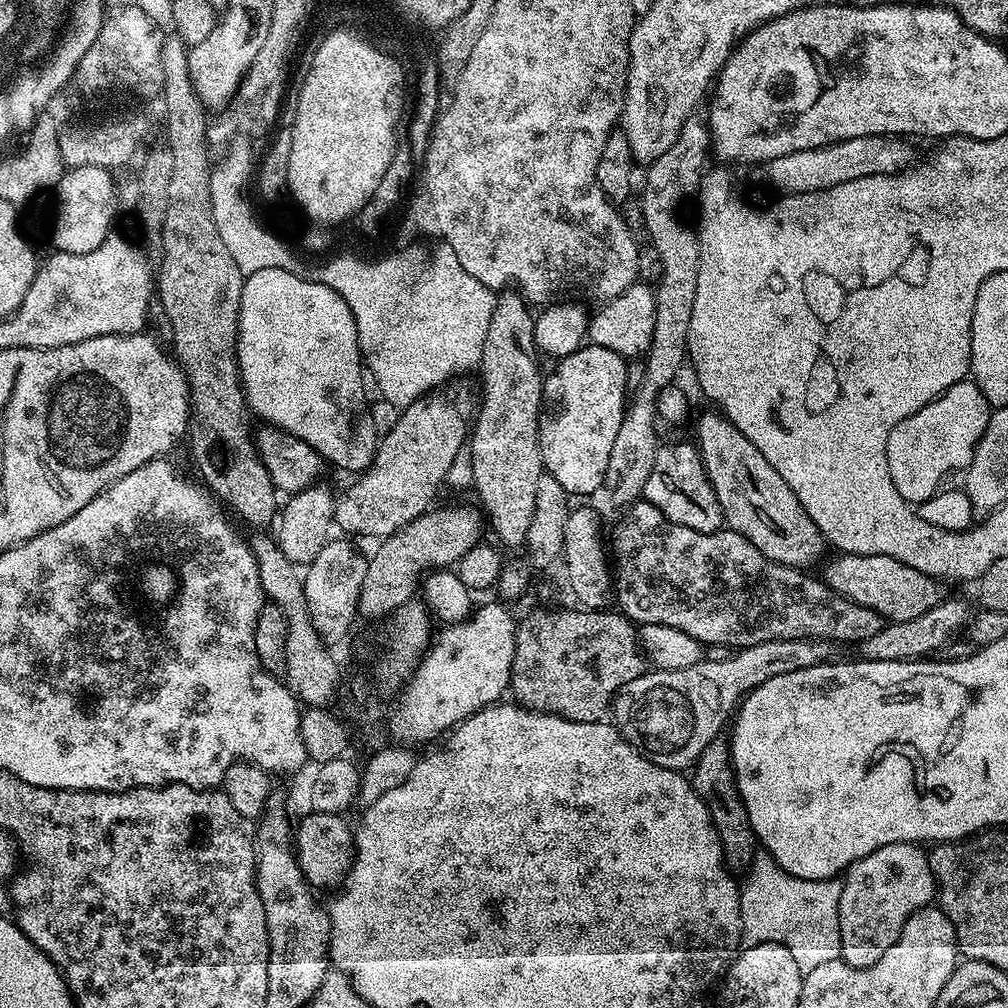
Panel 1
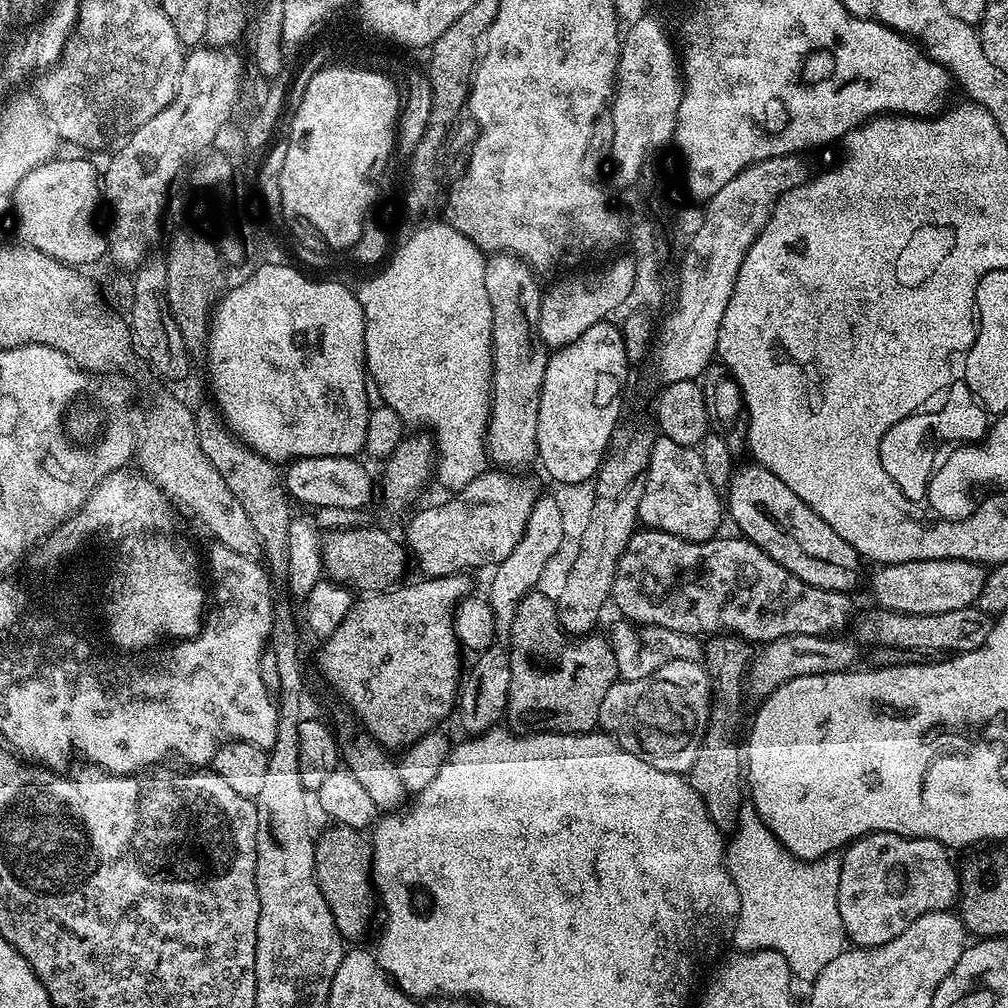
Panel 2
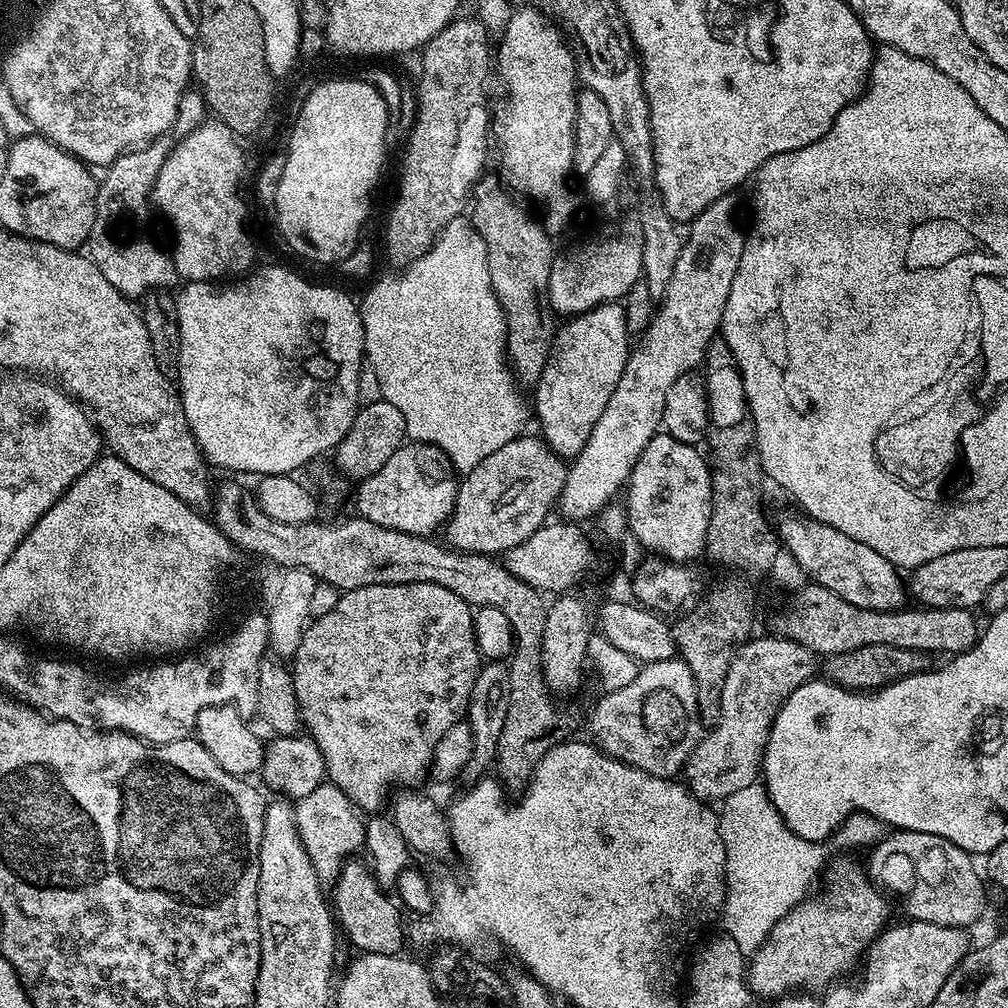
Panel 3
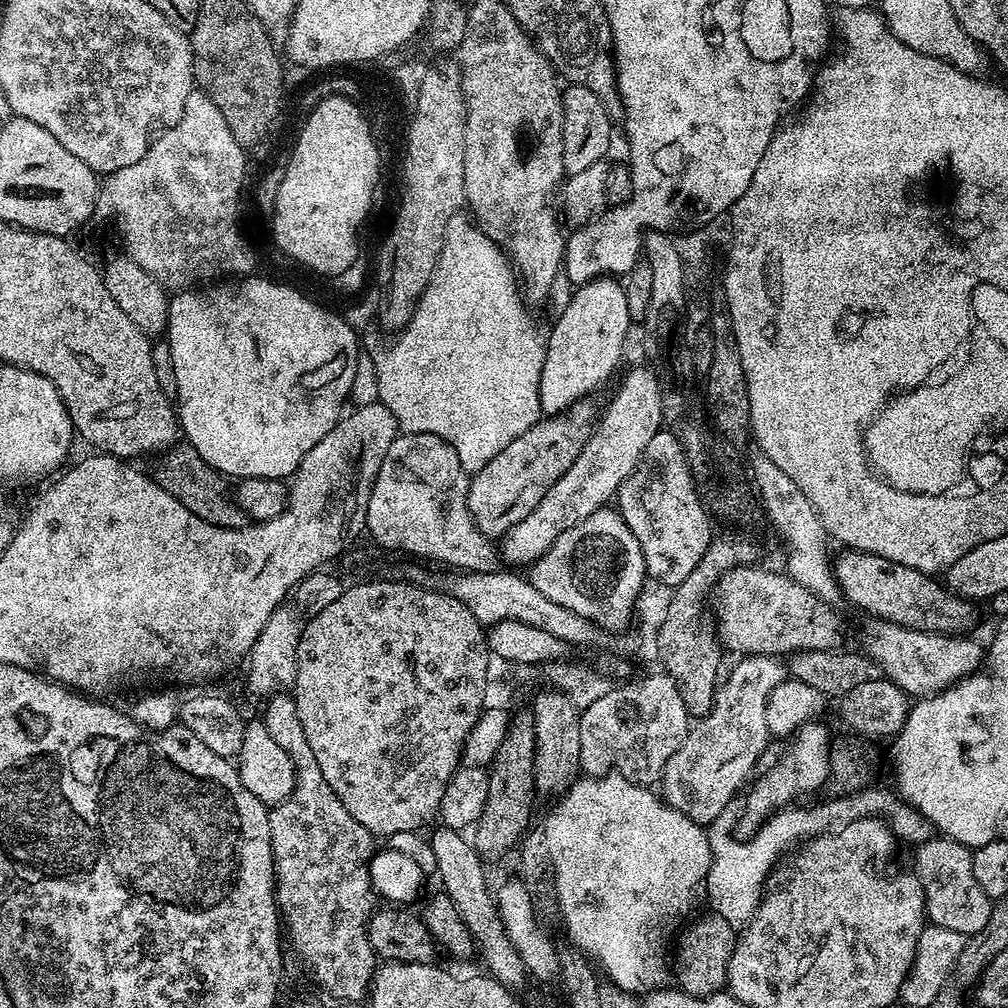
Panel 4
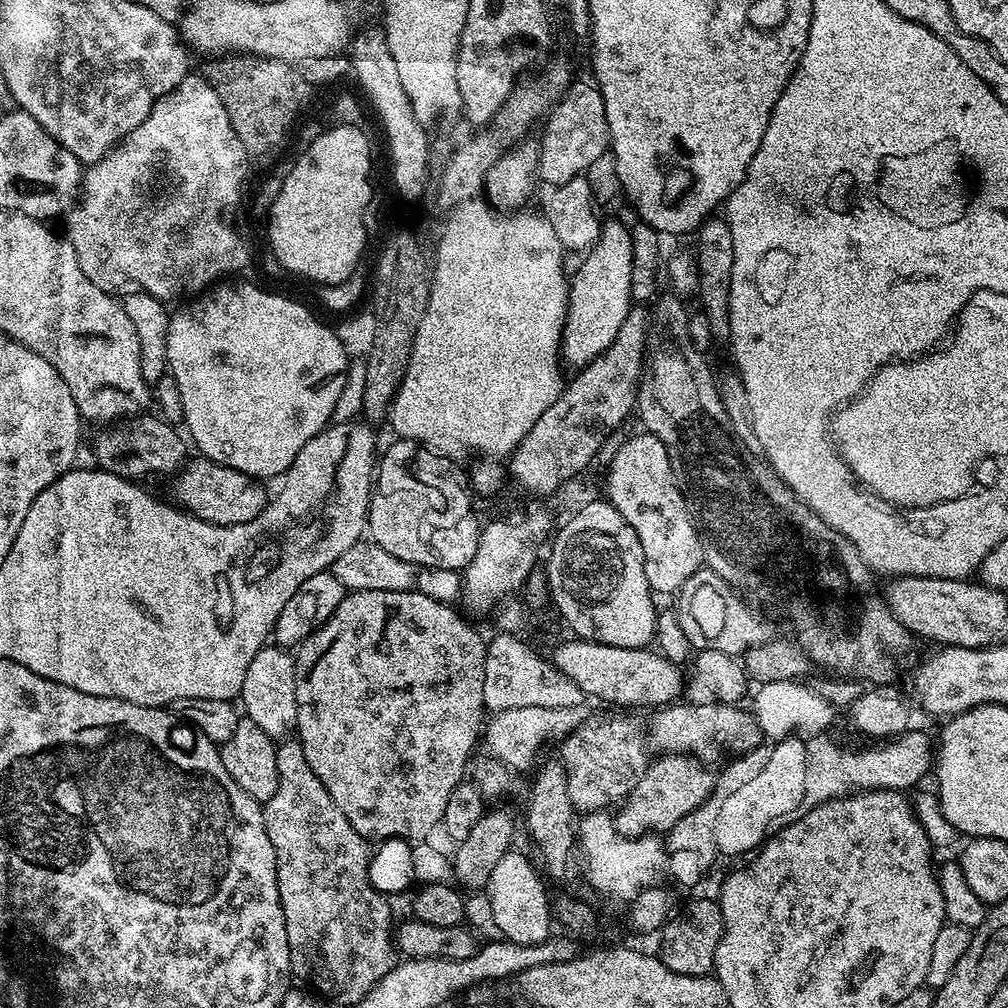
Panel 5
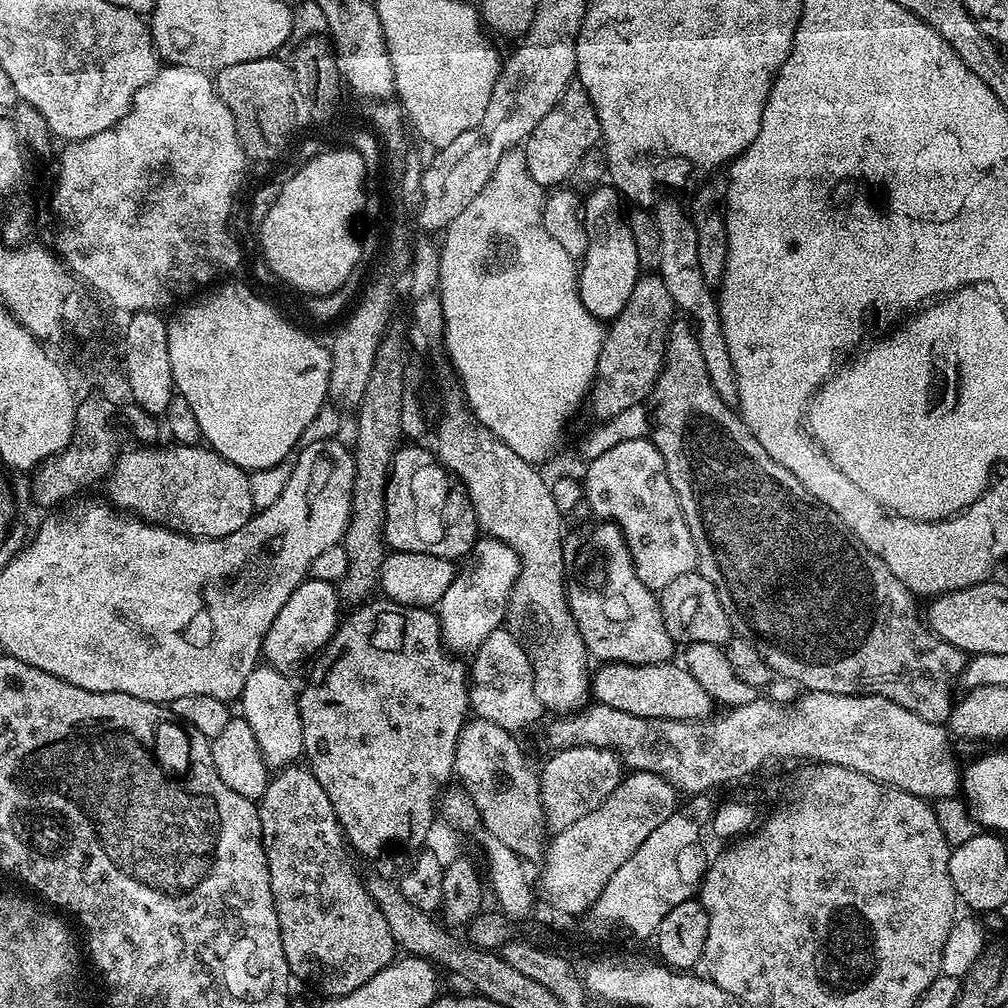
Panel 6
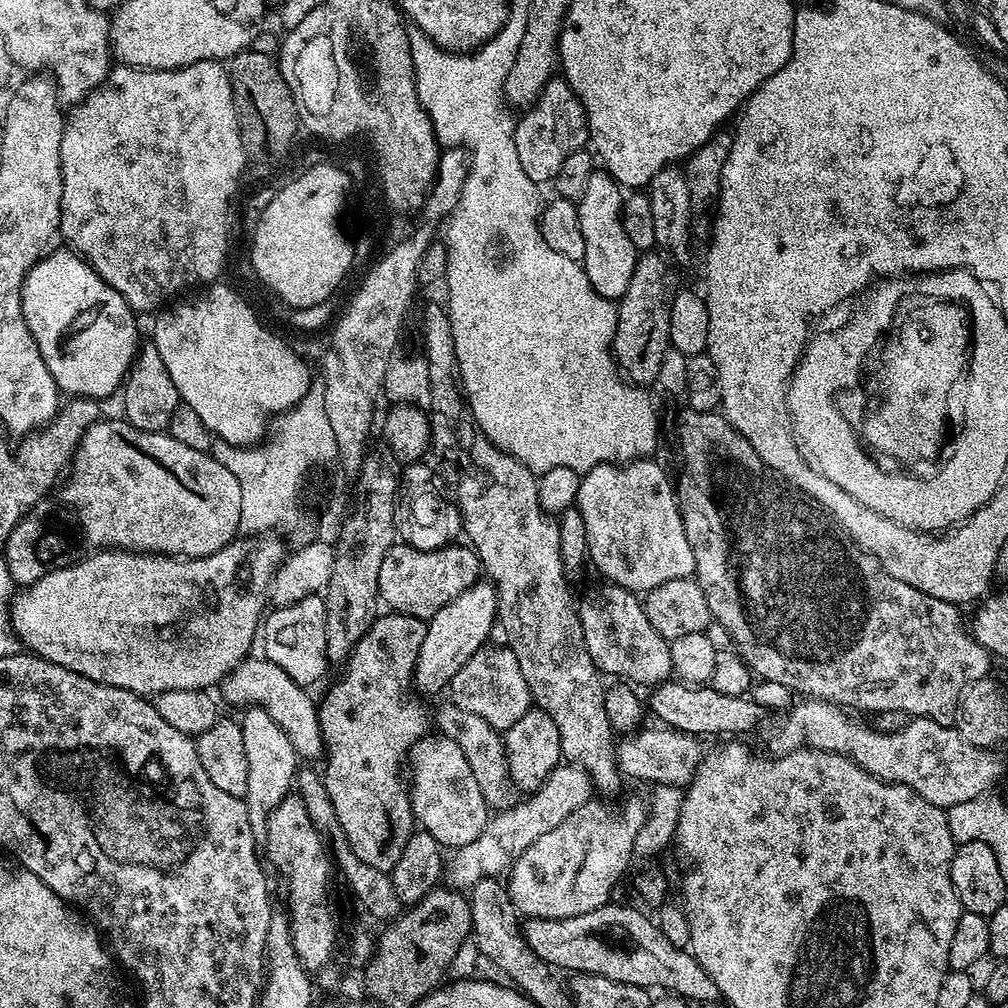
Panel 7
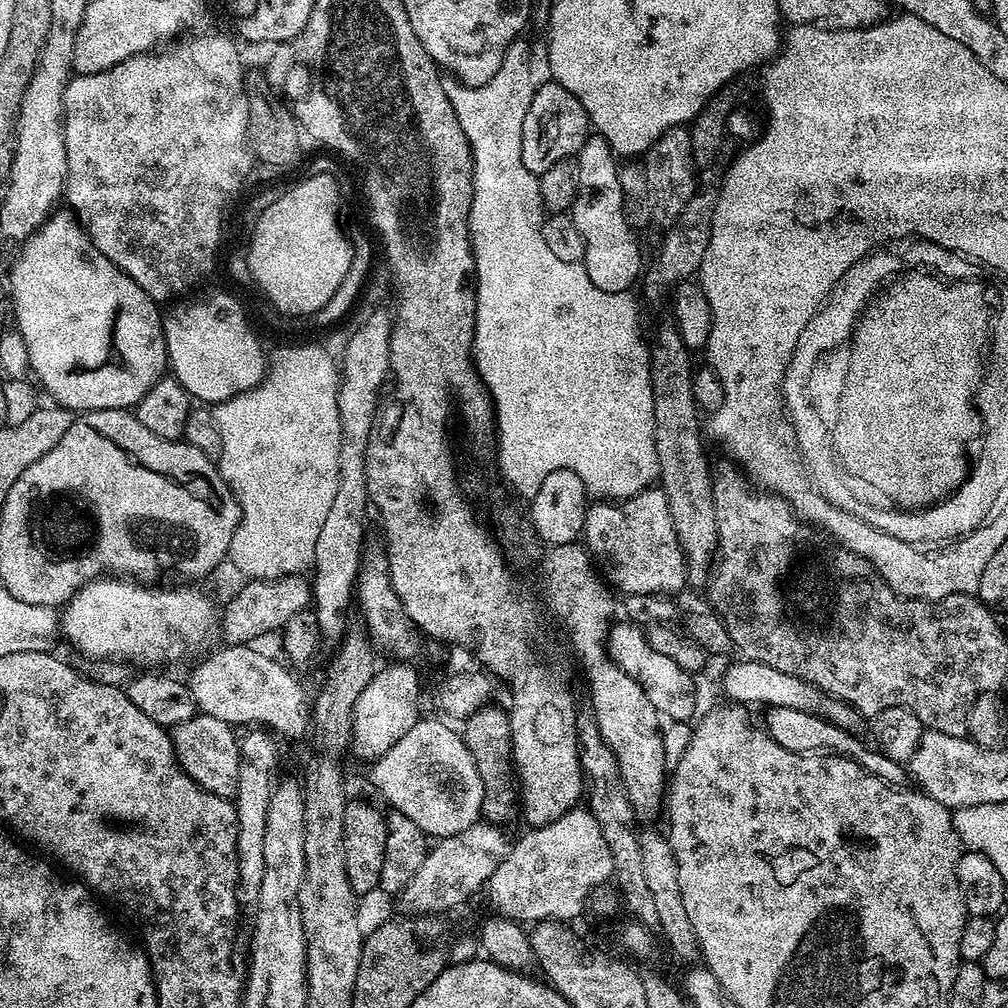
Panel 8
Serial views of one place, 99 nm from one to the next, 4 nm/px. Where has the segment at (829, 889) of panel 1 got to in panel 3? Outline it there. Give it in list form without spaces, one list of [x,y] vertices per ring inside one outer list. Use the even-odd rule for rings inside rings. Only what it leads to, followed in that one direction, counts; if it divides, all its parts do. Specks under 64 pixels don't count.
[[[760,782],[742,786],[742,790],[734,790],[734,794],[730,794],[723,800],[721,808],[724,809],[719,809],[718,812],[720,833],[726,850],[726,866],[724,867],[726,895],[722,909],[723,931],[730,938],[734,938],[734,942],[738,942],[738,950],[742,950],[742,954],[746,958],[751,957],[753,952],[757,952],[761,948],[777,922],[786,918],[786,914],[790,914],[790,910],[794,910],[813,895],[812,887],[815,886],[819,876],[821,879],[822,873],[830,863],[830,858],[835,857],[837,853],[847,853],[844,852],[847,848],[871,849],[890,835],[888,825],[878,818],[865,812],[851,812],[842,822],[842,826],[832,834],[828,843],[833,845],[798,838],[798,834],[794,834],[794,830],[790,830],[790,826],[786,826],[782,813],[776,809],[774,802],[770,802],[770,794]]]

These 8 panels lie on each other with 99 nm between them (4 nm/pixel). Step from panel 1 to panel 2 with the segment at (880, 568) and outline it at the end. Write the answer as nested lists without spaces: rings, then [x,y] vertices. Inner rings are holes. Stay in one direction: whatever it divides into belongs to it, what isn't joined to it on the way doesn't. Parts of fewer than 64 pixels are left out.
[[[934,558],[918,562],[898,562],[875,569],[872,596],[877,605],[902,614],[946,614],[946,610],[962,610],[975,605],[982,594],[985,565],[958,558]]]

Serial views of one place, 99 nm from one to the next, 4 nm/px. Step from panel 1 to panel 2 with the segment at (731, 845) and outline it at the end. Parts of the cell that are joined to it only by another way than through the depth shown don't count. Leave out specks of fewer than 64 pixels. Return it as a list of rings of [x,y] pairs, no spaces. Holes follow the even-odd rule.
[[[721,634],[713,636],[704,645],[704,668],[712,684],[712,705],[708,715],[708,729],[704,732],[702,746],[686,773],[690,787],[706,806],[714,826],[725,834],[736,830],[740,807],[746,802],[746,788],[742,783],[742,746],[736,742],[736,731],[740,728],[740,711],[746,697],[746,673],[752,663],[754,648],[741,636]]]

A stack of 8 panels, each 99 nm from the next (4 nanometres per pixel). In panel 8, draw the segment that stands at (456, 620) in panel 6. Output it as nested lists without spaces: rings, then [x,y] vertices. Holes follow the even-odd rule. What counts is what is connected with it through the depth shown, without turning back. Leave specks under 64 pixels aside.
[[[392,663],[389,668],[381,667],[376,676],[370,678],[366,690],[362,690],[362,694],[358,694],[358,702],[354,702],[350,752],[360,760],[374,762],[422,719],[419,674],[411,668],[411,663]]]

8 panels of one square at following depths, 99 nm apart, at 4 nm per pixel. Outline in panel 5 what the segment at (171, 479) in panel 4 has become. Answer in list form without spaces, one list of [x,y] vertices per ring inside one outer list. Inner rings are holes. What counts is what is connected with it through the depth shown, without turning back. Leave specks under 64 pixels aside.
[[[144,414],[139,418],[117,423],[107,430],[101,431],[104,433],[96,440],[95,463],[99,467],[107,468],[109,472],[129,478],[144,478],[140,476],[171,478],[175,476],[189,459],[189,441],[183,435],[180,437],[176,433],[177,429],[167,420],[156,414],[148,415]]]

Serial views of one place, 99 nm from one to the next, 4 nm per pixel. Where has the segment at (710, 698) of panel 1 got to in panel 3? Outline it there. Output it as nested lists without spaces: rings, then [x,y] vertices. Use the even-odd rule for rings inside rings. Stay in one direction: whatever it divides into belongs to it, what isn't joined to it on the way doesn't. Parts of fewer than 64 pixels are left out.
[[[679,658],[645,664],[630,686],[604,692],[601,697],[592,712],[591,739],[607,756],[633,764],[646,774],[675,777],[702,739],[696,683]]]

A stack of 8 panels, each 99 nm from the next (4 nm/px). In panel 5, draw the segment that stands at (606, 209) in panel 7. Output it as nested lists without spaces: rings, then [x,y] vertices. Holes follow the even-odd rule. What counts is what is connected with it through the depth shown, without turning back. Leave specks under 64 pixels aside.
[[[605,219],[600,226],[600,236],[596,243],[588,249],[580,269],[571,273],[568,286],[568,317],[564,319],[564,334],[560,342],[560,356],[565,365],[573,364],[573,369],[579,370],[588,364],[598,354],[602,354],[614,342],[622,322],[626,322],[626,314],[634,306],[631,296],[631,232],[632,229],[620,220]]]

